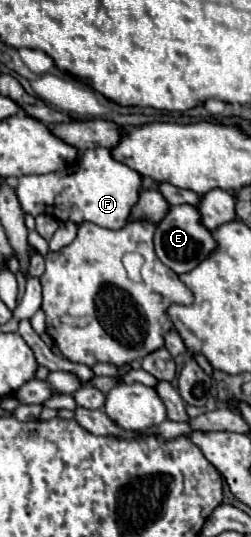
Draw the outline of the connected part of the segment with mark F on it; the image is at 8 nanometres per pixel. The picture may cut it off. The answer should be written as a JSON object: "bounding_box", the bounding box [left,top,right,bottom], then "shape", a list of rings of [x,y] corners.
{"bounding_box":[18,147,142,229],"shape":[[[96,147],[96,149],[86,149],[82,151],[82,163],[78,163],[68,169],[68,171],[58,171],[58,173],[46,173],[46,175],[22,175],[18,177],[18,201],[24,213],[38,217],[42,213],[58,219],[58,221],[72,221],[76,225],[82,225],[86,221],[96,223],[106,229],[124,229],[130,223],[130,213],[134,205],[138,203],[142,193],[142,177],[134,169],[128,169],[124,163],[116,161],[106,147]]]}

